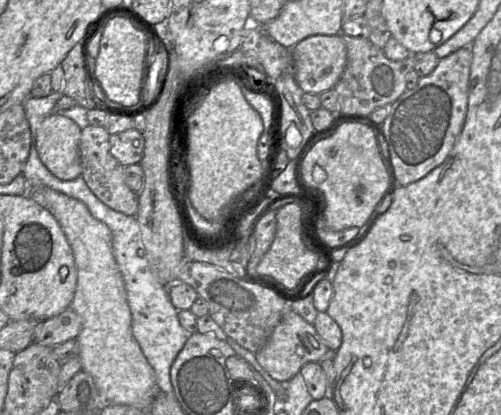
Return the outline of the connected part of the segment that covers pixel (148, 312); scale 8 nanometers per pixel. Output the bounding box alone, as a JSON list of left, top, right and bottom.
[22,91,189,394]

